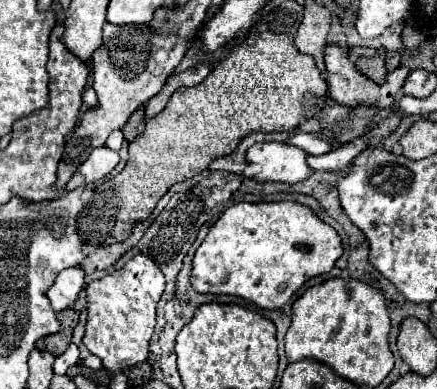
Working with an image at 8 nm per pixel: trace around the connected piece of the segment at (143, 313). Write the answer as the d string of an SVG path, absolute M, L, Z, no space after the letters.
M146 255L132 257L122 269L86 285L88 323L82 343L98 355L108 371L132 367L148 357L156 323L156 303L164 293L164 275Z

